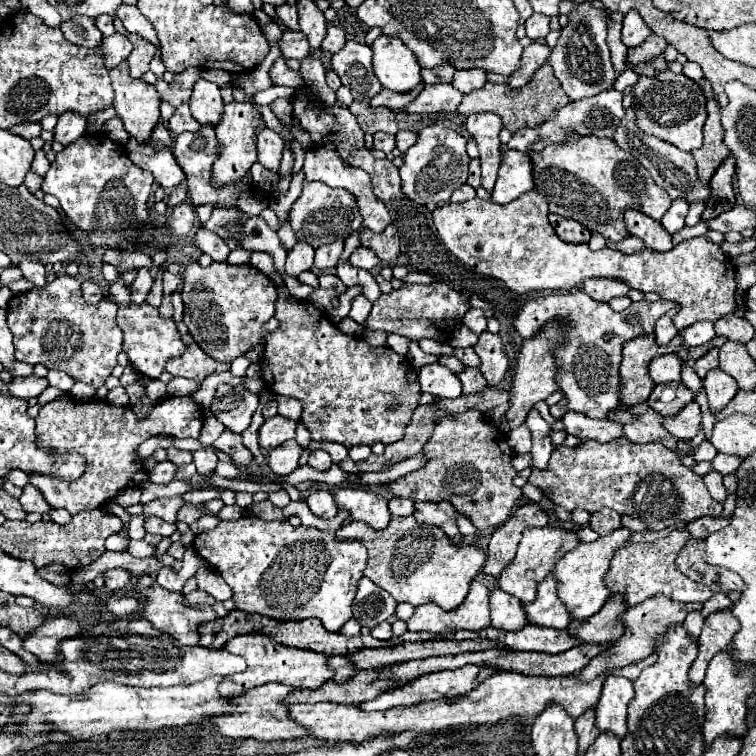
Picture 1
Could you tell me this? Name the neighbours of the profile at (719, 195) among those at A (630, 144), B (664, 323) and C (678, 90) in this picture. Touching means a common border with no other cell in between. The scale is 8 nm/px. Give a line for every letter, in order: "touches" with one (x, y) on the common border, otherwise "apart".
A: touches (710, 192)
B: apart
C: apart

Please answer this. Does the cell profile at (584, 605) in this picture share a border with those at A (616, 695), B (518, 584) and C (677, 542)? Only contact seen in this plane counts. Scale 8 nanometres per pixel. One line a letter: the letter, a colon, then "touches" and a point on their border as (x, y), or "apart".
A: apart
B: touches (561, 556)
C: touches (608, 568)

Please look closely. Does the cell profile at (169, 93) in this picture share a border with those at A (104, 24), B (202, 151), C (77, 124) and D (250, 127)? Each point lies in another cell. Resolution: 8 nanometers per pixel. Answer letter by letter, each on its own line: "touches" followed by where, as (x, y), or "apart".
A: apart
B: apart
C: apart
D: apart

